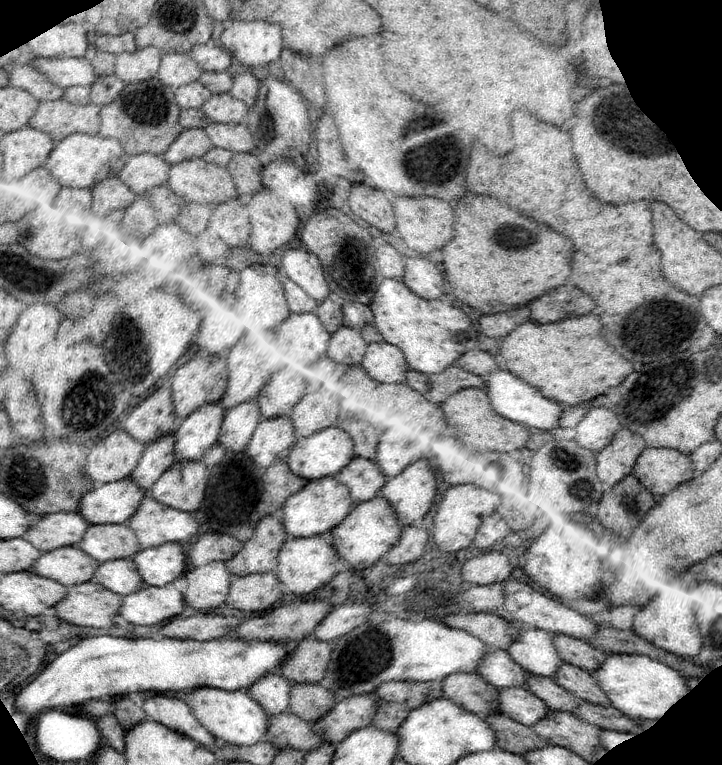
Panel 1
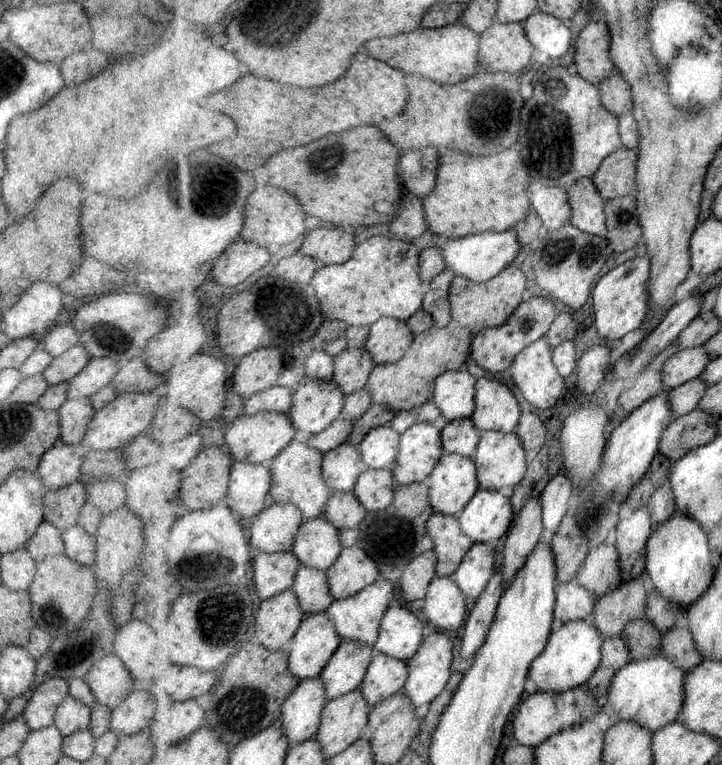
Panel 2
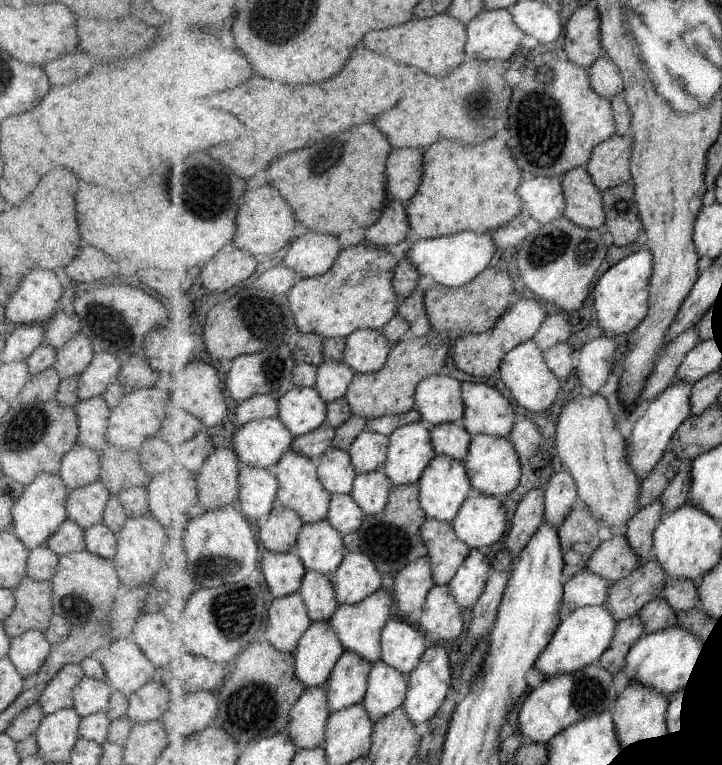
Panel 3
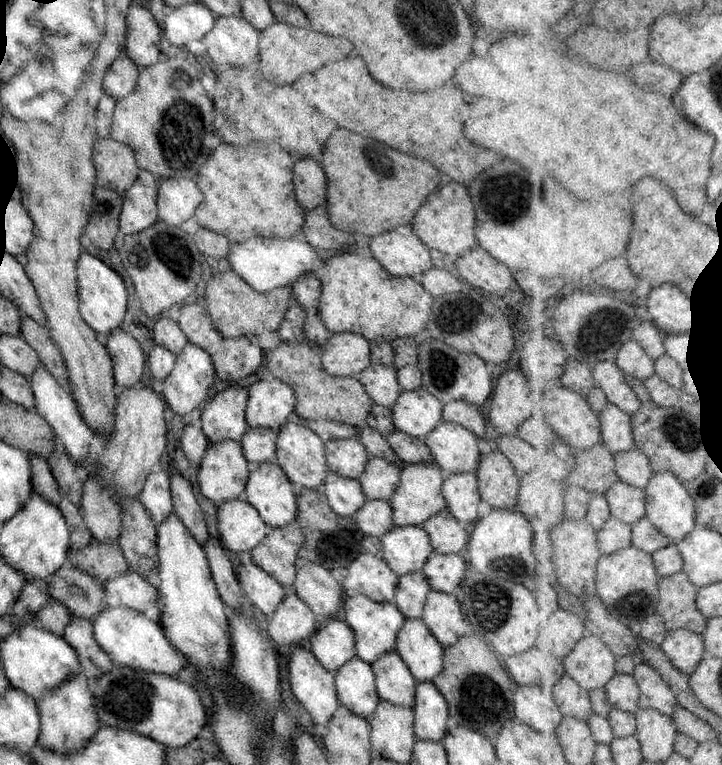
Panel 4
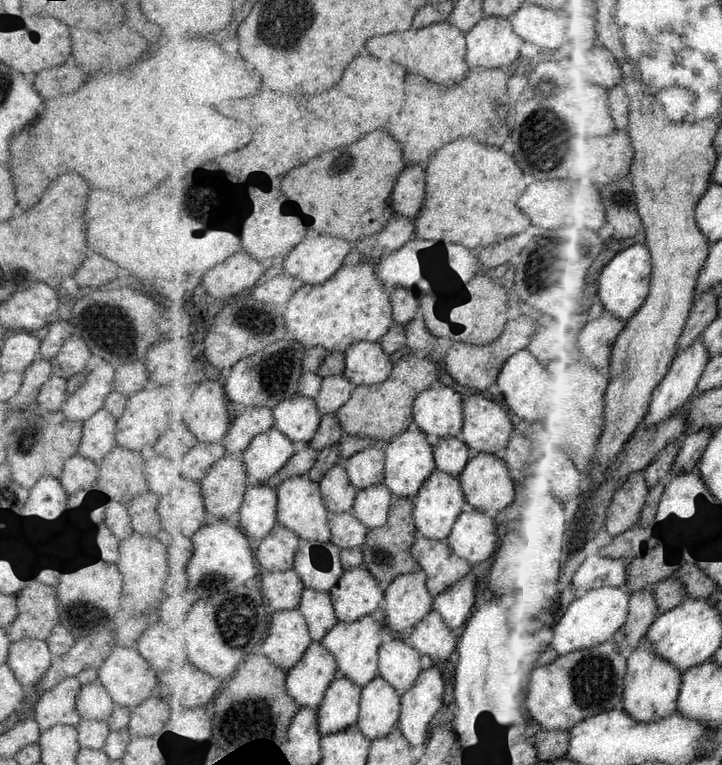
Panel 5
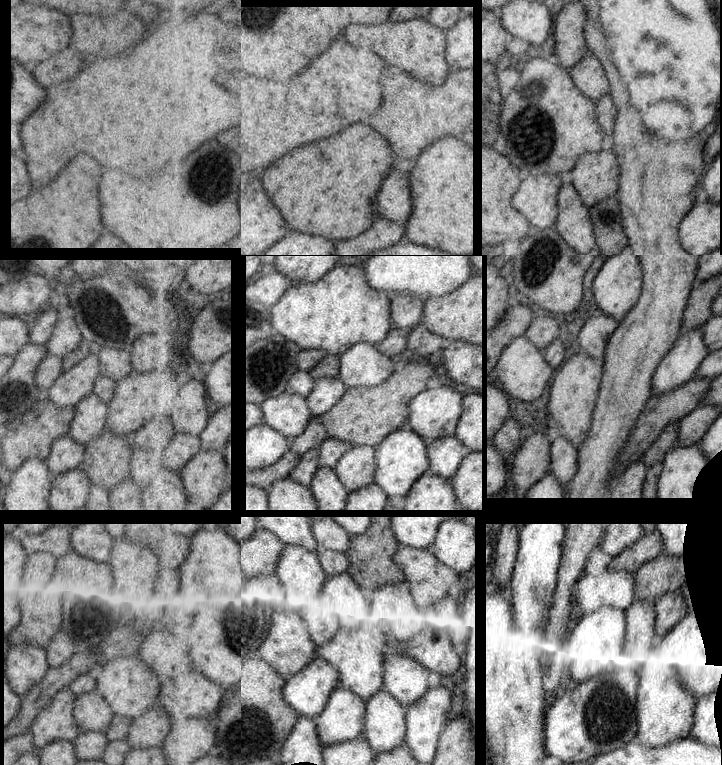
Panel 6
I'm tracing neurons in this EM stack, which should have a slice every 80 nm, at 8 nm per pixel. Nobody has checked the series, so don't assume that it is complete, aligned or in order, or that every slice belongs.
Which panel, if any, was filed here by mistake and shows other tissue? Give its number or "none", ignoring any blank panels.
none

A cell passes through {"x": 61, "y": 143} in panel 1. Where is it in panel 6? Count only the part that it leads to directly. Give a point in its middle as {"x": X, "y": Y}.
{"x": 27, "y": 493}

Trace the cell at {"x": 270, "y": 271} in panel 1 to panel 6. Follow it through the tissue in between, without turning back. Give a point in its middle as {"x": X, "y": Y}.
{"x": 260, "y": 449}

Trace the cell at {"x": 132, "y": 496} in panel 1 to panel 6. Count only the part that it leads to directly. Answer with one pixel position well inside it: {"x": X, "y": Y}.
{"x": 308, "y": 692}

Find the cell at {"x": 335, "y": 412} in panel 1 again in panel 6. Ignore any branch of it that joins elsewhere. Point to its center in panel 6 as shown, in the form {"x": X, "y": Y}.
{"x": 357, "y": 469}

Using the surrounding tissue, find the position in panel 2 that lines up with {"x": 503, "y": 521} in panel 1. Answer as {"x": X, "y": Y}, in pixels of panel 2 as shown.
{"x": 565, "y": 342}

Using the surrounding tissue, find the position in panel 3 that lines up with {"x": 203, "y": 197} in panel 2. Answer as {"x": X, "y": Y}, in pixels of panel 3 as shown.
{"x": 194, "y": 198}

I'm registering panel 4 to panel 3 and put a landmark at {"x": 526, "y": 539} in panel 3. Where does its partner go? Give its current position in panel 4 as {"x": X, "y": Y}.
{"x": 192, "y": 542}

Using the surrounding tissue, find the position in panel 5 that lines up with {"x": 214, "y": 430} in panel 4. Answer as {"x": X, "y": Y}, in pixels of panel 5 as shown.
{"x": 498, "y": 436}

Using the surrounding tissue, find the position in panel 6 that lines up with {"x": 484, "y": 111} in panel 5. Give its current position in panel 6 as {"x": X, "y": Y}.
{"x": 466, "y": 112}

